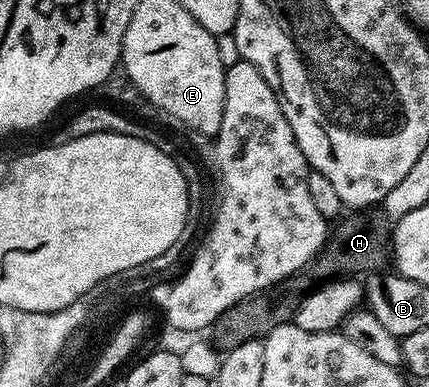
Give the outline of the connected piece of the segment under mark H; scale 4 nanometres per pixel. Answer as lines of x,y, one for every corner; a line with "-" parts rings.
359,208
346,218
340,217
334,223
333,229
328,233
327,243
325,243
319,254
311,263
292,274
285,282
279,282
275,286
269,287
267,290
260,290
257,294
251,294
247,298
242,298
237,304
233,304
229,308
225,308
225,312
221,312
221,316
217,316
217,320
209,327
209,342
216,351
226,352
237,348
237,344
245,344
266,338
269,332
273,332
273,328
278,326
286,326
292,321
297,312
297,308
301,304
301,300
305,295
310,294
317,286
322,286
324,282
330,282
337,278
350,278
352,276
363,276
368,272
379,272
384,269
383,266
388,265
389,255
392,253
391,235
393,226
388,221
382,209
379,208

